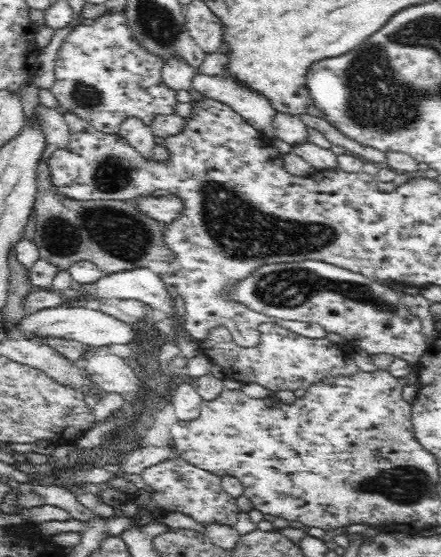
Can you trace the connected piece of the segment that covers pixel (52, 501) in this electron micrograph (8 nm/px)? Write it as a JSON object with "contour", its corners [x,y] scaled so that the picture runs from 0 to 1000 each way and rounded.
{"contour":[[[61,865],[45,871],[45,882],[50,882],[45,905],[59,907],[59,910],[122,907],[152,916],[161,928],[177,934],[204,934],[211,925],[211,919],[177,901],[175,890],[152,874],[66,869]]]}

